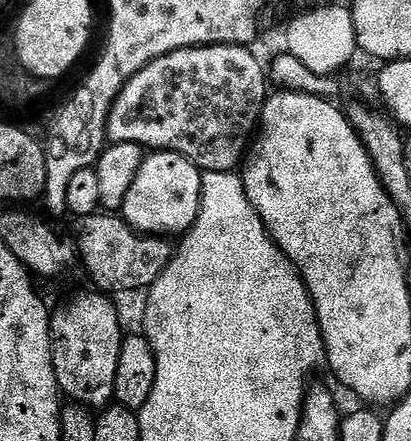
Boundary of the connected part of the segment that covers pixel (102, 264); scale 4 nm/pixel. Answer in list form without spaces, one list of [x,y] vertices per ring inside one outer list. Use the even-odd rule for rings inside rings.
[[[110,211],[96,212],[90,217],[81,218],[77,224],[77,260],[82,260],[83,267],[90,272],[90,281],[94,284],[91,286],[107,295],[134,293],[137,289],[149,290],[176,252],[175,246],[167,238],[135,233],[121,216]]]

